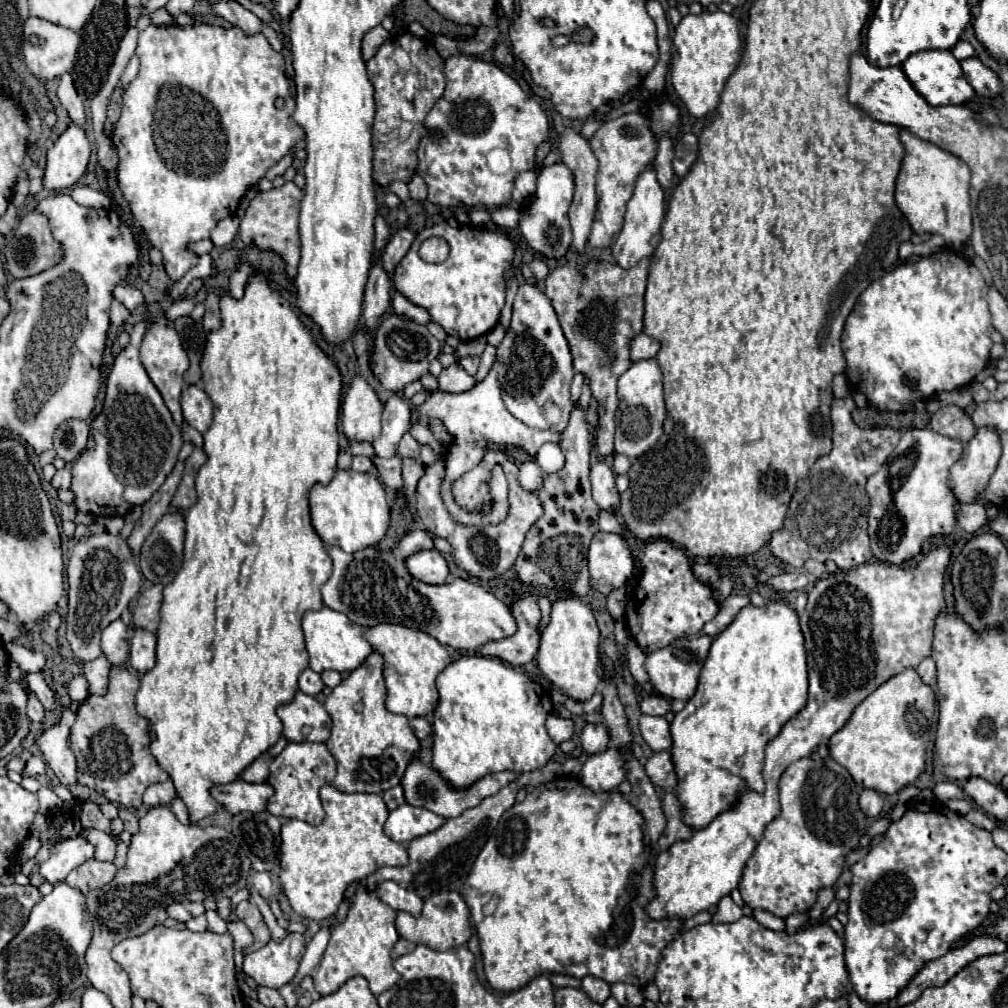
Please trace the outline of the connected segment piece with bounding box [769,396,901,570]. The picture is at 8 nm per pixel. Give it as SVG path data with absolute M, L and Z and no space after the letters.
M851 396L833 400L833 448L827 456L817 458L803 490L795 490L789 502L783 528L773 532L769 540L773 556L793 568L801 568L805 560L813 558L819 562L833 560L841 570L849 570L873 558L867 536L869 498L865 494L865 482L885 464L901 434L895 428L859 428L851 420L853 404Z

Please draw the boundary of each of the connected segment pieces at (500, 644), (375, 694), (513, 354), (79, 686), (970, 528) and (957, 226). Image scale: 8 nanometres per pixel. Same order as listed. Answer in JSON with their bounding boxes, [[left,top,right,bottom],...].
[[479,592,541,666],[325,652,419,794],[419,284,573,524],[69,675,88,701],[957,502,987,534],[895,130,971,248]]

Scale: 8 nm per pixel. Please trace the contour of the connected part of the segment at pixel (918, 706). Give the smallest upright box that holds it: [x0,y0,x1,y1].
[829,668,935,794]

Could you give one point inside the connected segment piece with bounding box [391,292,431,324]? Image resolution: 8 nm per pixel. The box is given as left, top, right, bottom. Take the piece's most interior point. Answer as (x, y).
(403, 307)

